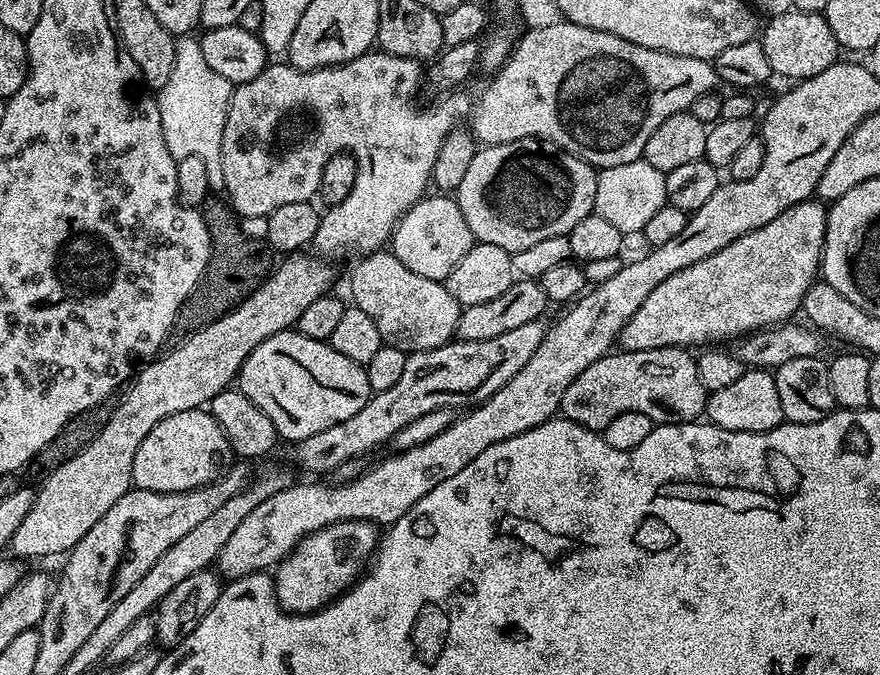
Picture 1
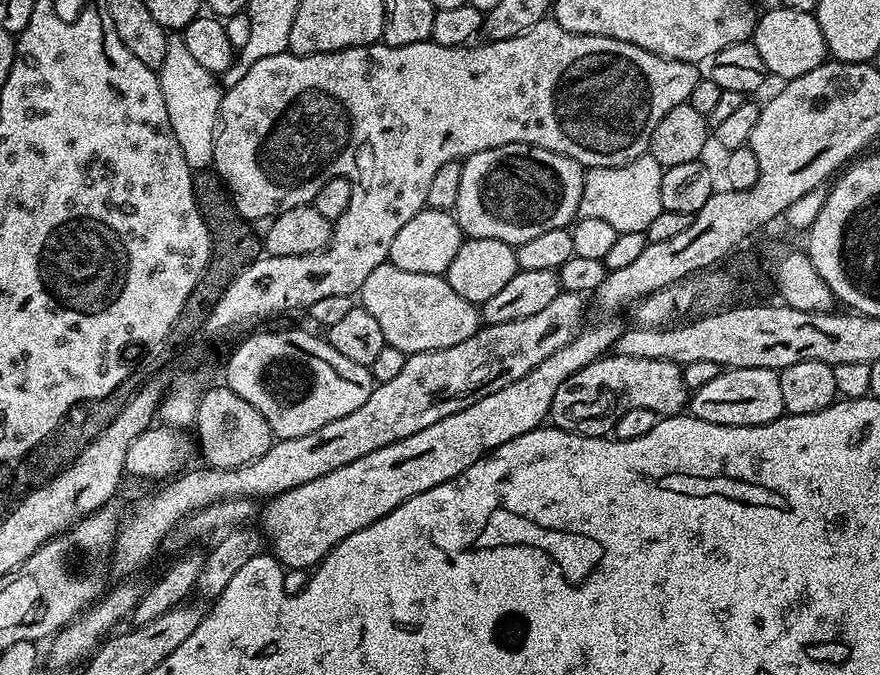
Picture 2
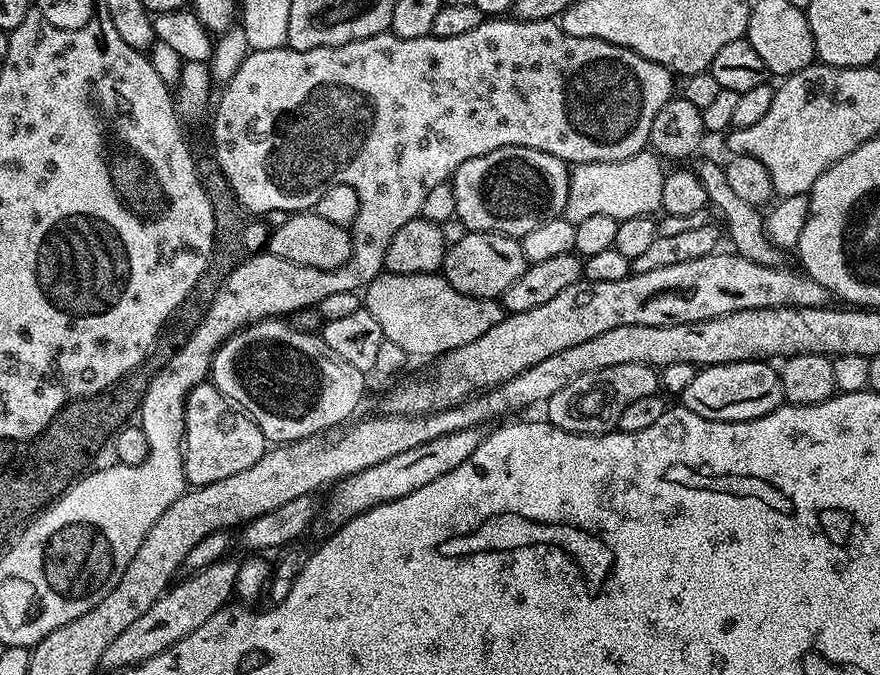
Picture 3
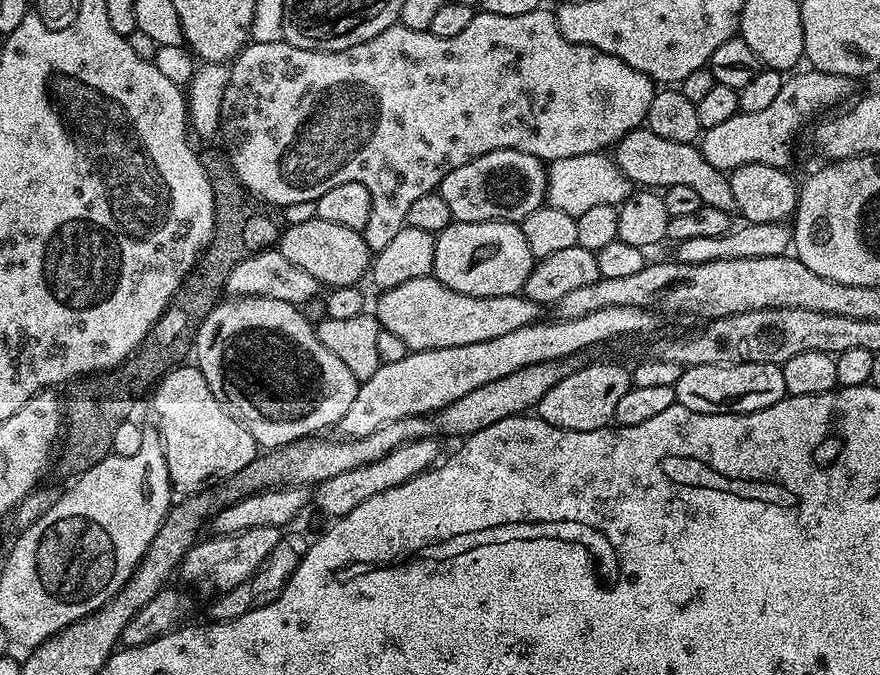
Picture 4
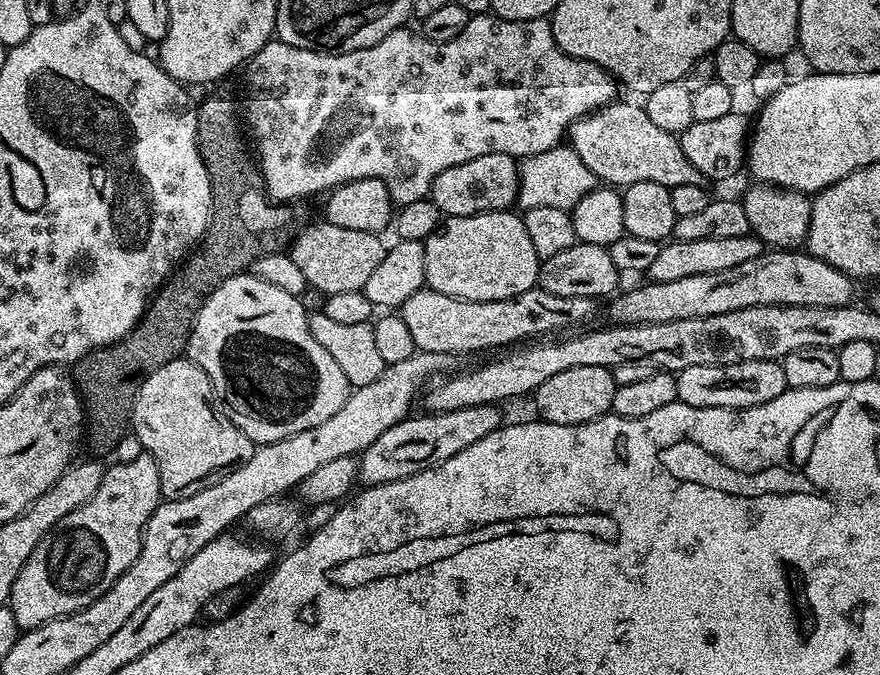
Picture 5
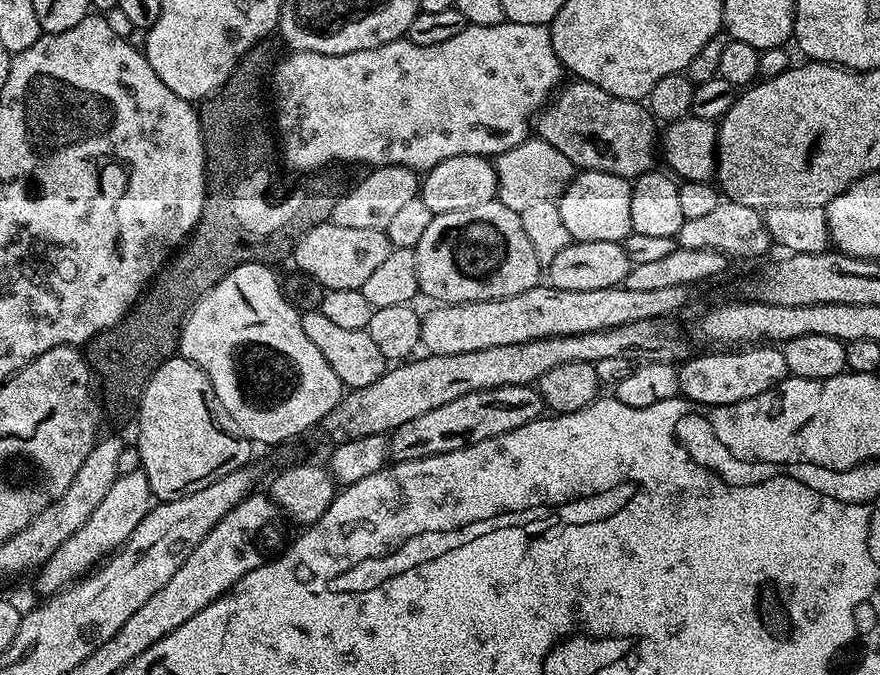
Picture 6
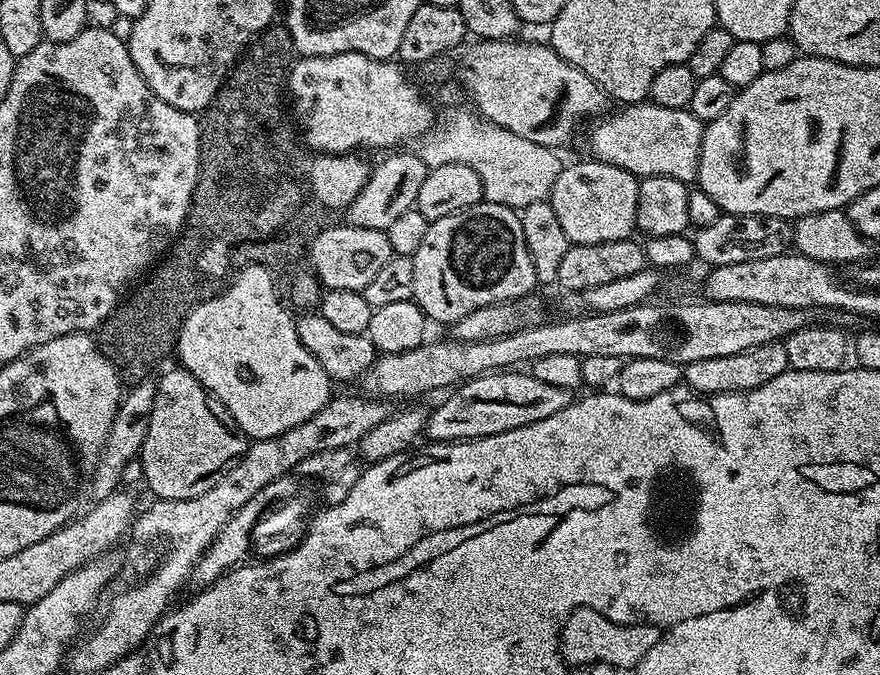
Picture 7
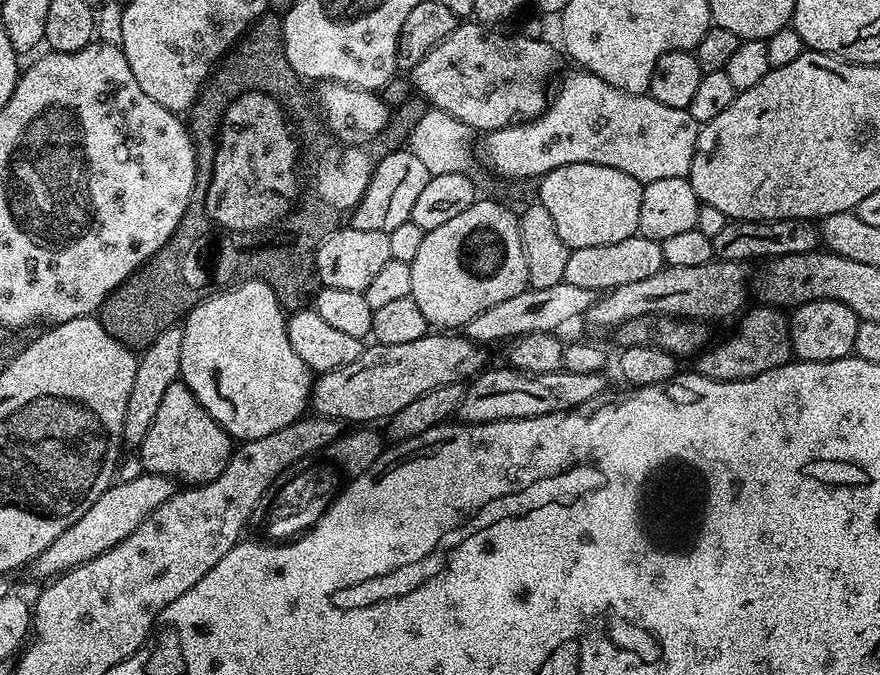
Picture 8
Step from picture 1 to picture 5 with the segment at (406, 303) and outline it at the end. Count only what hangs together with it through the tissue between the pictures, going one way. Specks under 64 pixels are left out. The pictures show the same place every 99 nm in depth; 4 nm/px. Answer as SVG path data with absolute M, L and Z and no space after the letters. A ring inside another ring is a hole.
M425 286L406 298L406 302L398 309L398 315L410 330L416 350L434 354L461 354L484 352L487 348L504 350L533 338L545 337L542 335L546 332L560 334L563 328L575 329L572 328L575 324L591 318L592 307L594 301L590 298L562 298L562 294L550 294L539 286L526 290L526 294L518 294L513 300L490 302L450 298Z

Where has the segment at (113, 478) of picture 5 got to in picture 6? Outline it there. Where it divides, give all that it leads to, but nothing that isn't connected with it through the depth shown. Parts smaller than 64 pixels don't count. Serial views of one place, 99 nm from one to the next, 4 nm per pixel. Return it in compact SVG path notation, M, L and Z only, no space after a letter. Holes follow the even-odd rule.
M144 471L117 476L106 498L102 498L98 510L94 510L94 514L90 514L90 518L86 518L86 522L82 522L82 526L78 526L78 530L74 530L74 534L70 534L70 538L66 538L66 542L62 542L62 546L50 554L48 561L40 565L35 576L36 588L41 592L41 597L54 596L87 576L101 561L128 541L130 534L138 530L138 522L142 522L142 518L146 518L153 507L154 497Z

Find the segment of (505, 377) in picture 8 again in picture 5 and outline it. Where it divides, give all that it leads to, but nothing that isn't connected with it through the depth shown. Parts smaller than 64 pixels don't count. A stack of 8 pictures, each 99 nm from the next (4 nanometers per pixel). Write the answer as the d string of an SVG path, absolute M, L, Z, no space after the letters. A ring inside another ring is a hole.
M483 404L462 410L434 412L424 416L409 415L408 419L390 426L375 442L370 442L366 451L358 457L358 480L361 485L373 488L386 482L398 482L410 478L427 468L454 458L458 450L474 446L478 438L486 438L495 428L501 427L501 409L495 404Z

